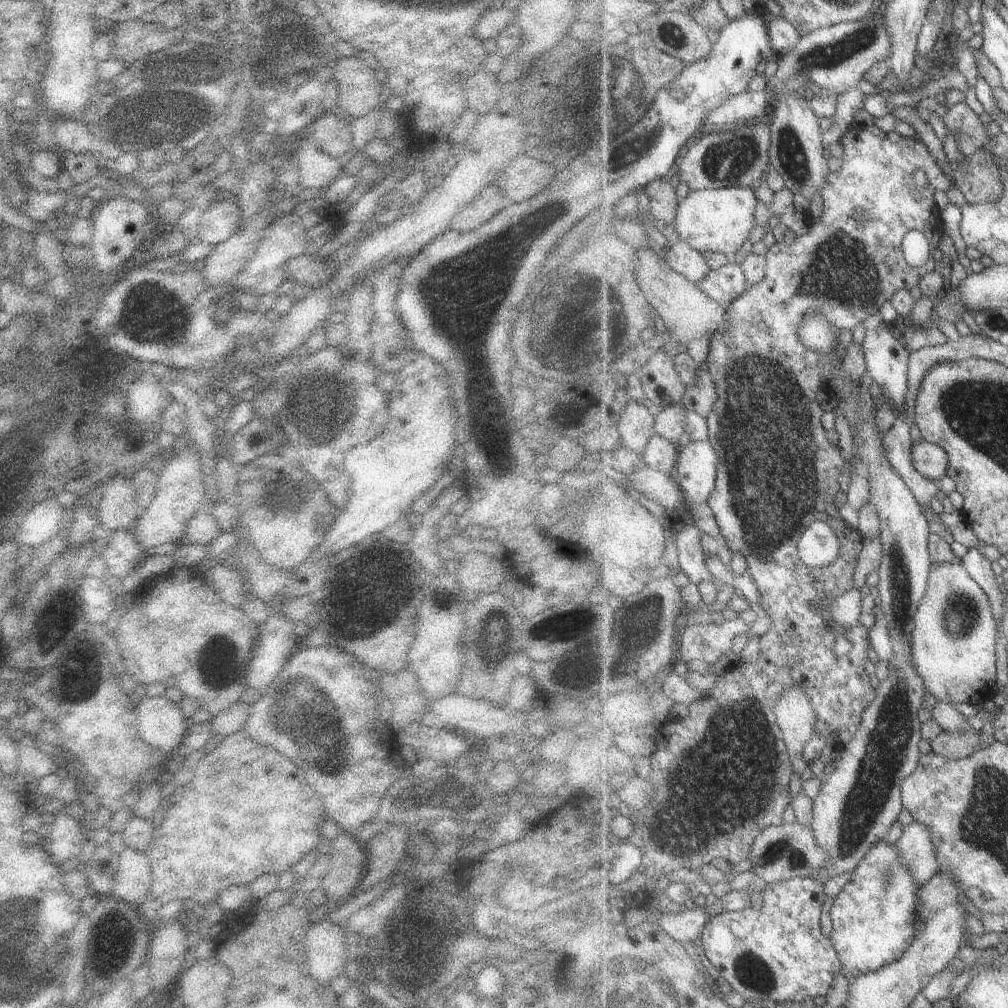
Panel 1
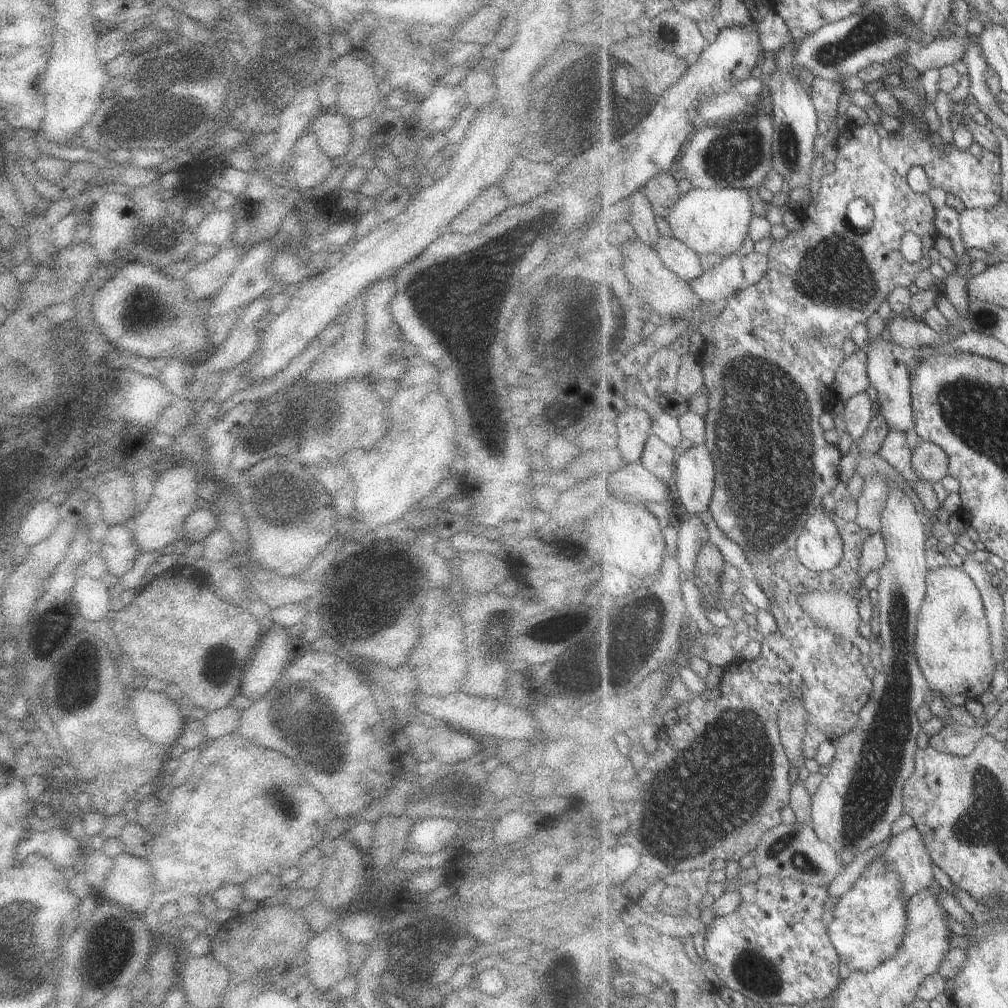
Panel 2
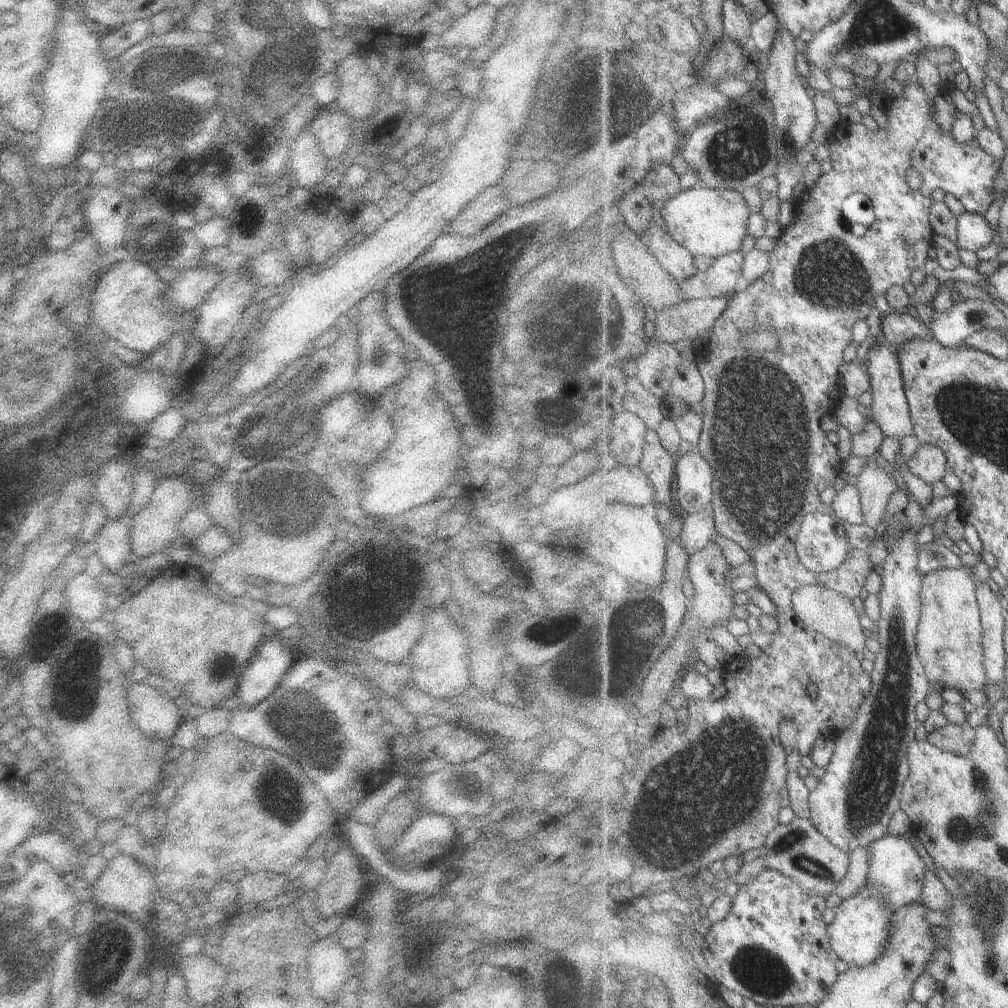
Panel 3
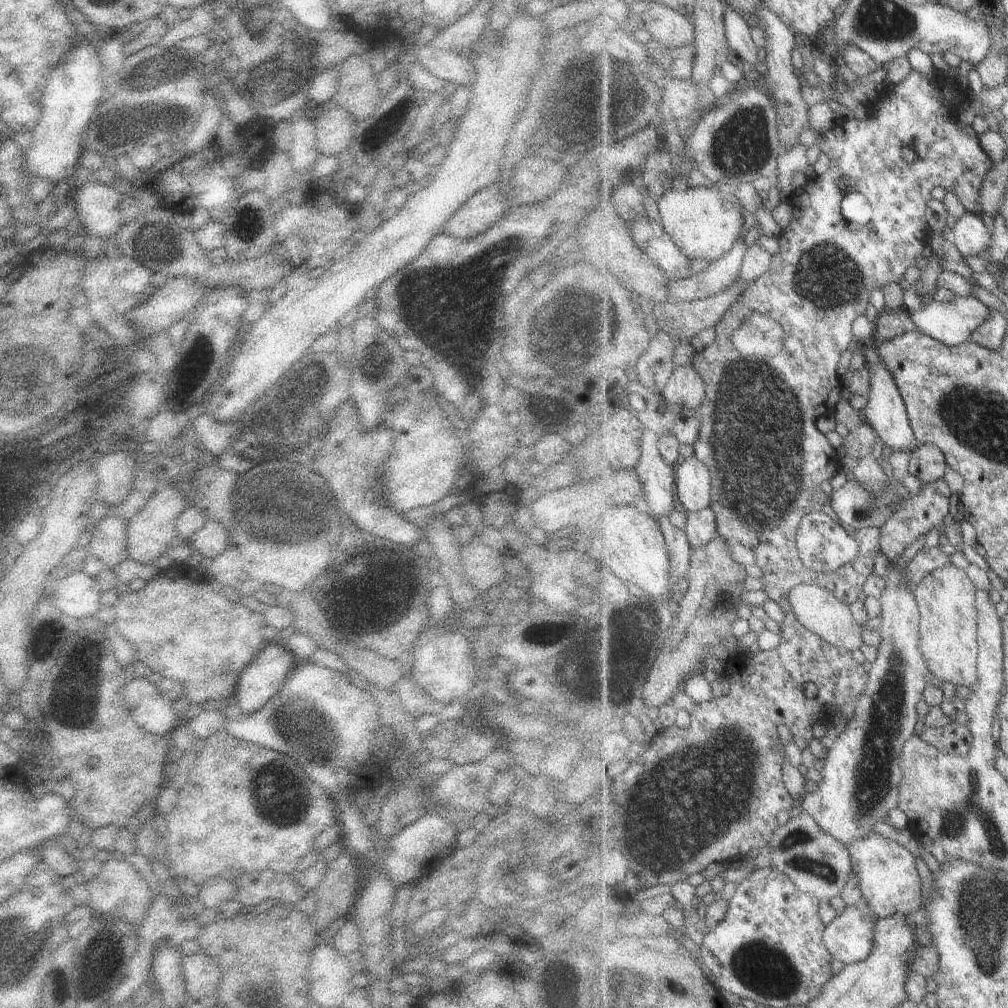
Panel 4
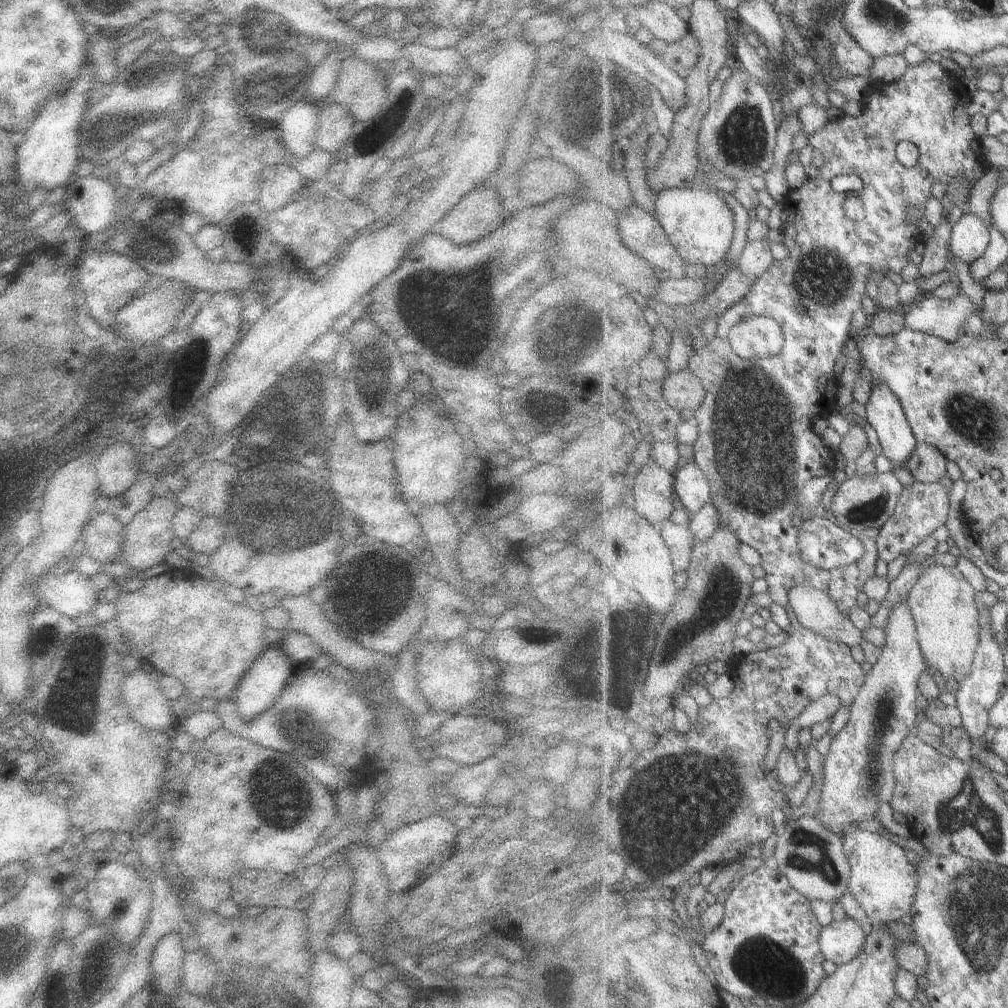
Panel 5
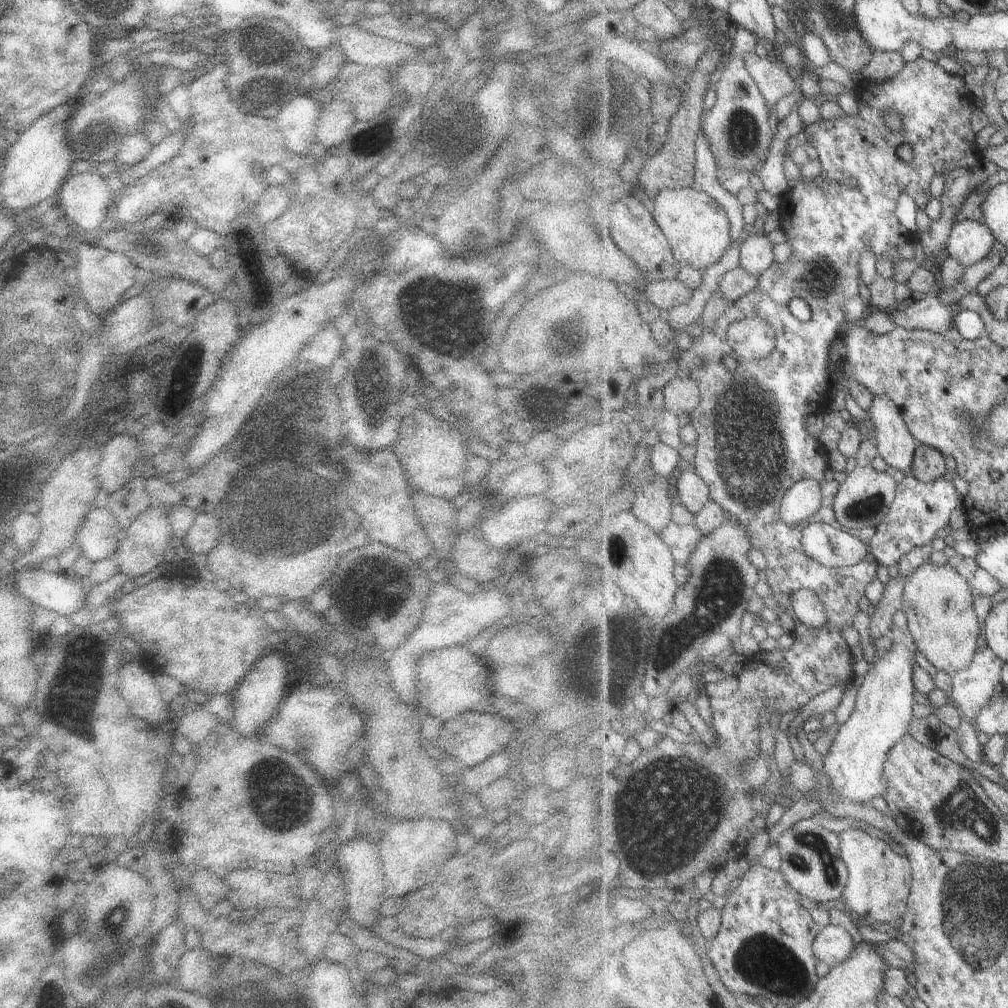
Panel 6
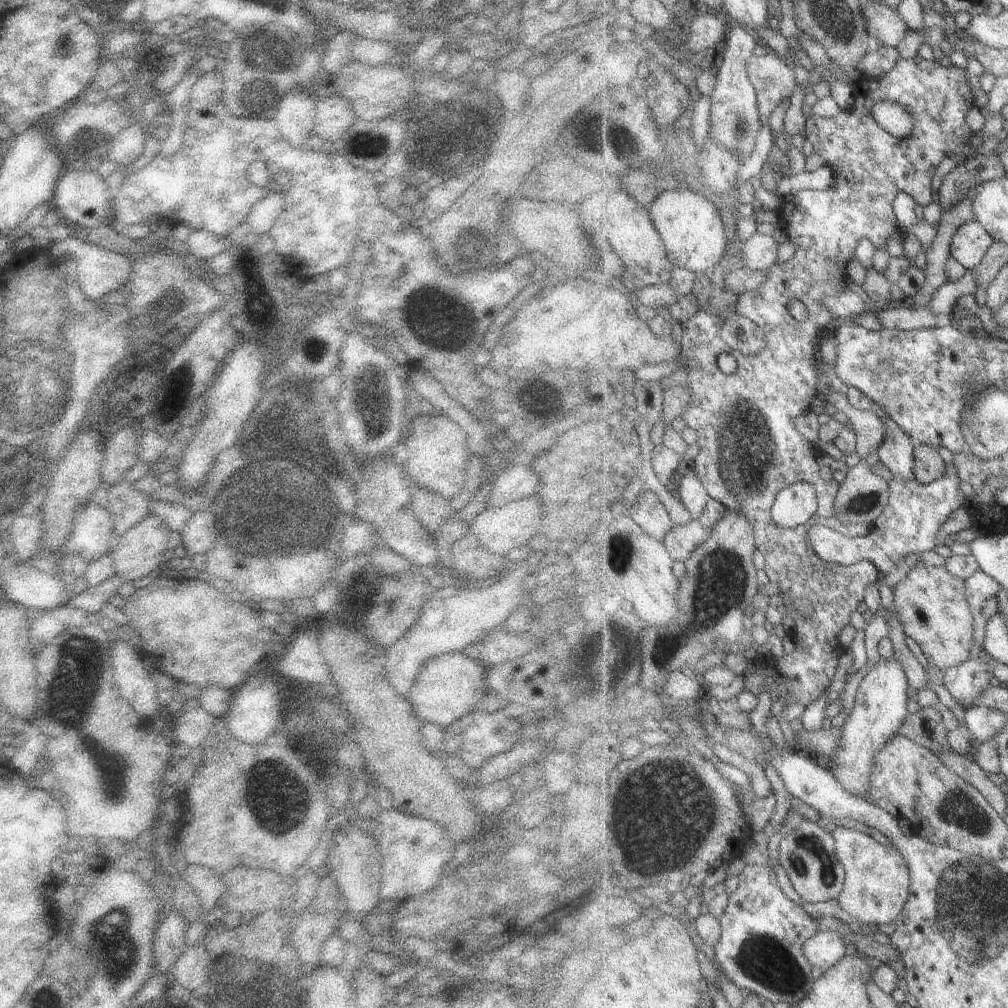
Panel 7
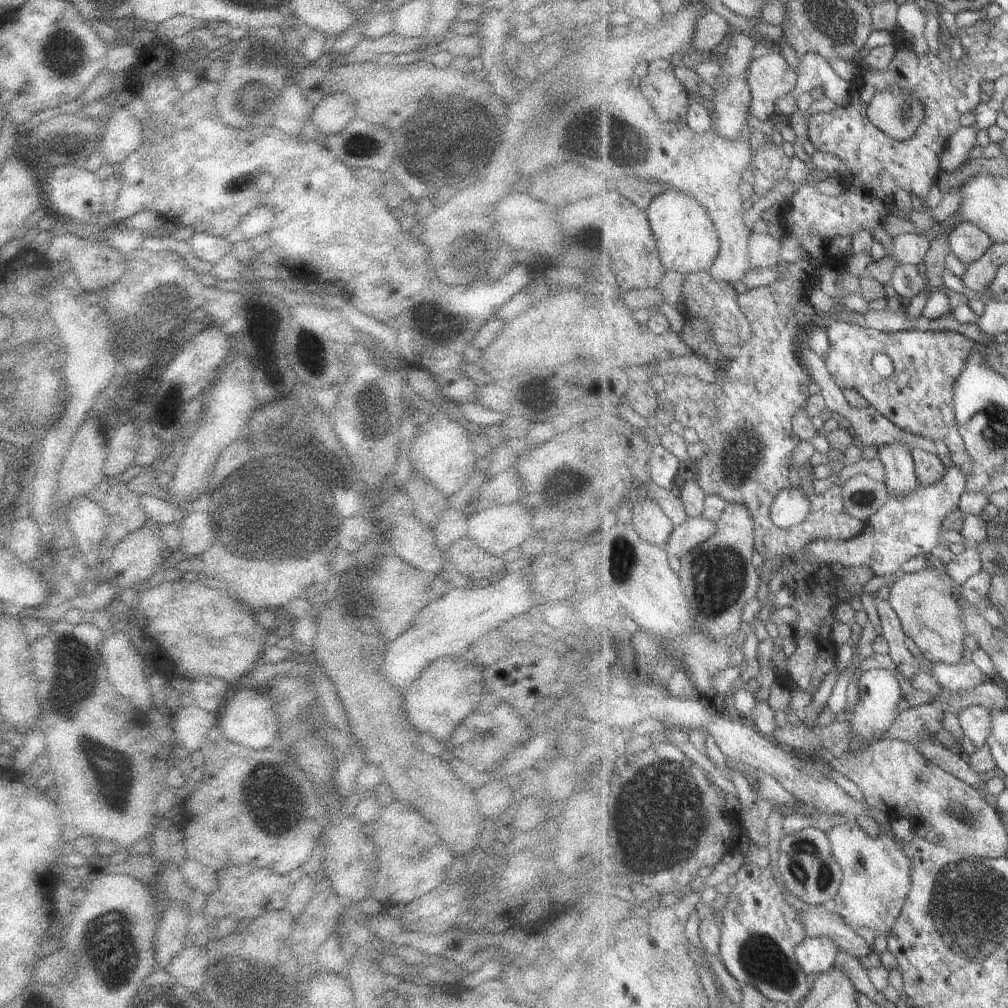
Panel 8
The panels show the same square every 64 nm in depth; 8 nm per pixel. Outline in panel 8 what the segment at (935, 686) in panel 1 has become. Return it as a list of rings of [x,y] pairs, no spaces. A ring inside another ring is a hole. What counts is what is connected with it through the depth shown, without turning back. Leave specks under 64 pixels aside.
[[[927,566],[914,573],[905,573],[890,586],[888,601],[899,615],[906,636],[915,642],[929,662],[954,665],[961,663],[967,652],[963,640],[968,630],[964,625],[959,592],[961,587],[949,573]]]

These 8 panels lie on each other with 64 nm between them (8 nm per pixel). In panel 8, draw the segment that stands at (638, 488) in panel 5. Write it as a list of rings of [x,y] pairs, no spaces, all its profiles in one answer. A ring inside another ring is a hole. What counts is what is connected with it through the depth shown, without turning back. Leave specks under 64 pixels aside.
[[[654,499],[641,500],[633,508],[633,524],[644,541],[665,548],[674,524]]]

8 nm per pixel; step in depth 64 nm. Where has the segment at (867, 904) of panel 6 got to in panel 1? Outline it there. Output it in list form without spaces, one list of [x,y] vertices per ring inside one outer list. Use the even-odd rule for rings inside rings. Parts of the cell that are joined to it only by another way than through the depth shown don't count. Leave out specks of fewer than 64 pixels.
[[[913,820],[904,827],[896,845],[916,883],[924,884],[940,870],[940,862],[929,827]]]

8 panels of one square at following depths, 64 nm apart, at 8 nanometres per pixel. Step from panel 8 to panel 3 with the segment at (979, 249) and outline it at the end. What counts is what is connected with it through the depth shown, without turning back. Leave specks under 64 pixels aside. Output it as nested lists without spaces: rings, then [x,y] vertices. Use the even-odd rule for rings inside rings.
[[[966,210],[958,216],[957,242],[965,255],[972,255],[979,248],[991,244],[995,233],[983,213]]]

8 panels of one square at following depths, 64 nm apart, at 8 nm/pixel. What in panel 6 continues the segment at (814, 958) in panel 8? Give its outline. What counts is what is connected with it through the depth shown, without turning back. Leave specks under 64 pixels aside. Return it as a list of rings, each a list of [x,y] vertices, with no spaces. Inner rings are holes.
[[[829,924],[821,929],[812,947],[818,961],[832,968],[852,956],[859,945],[855,944],[853,938],[855,934],[851,934],[843,926]]]

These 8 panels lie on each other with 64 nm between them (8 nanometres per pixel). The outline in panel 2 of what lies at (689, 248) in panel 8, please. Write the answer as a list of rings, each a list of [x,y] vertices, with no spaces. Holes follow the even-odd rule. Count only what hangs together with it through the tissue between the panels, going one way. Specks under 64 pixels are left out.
[[[692,187],[674,202],[666,220],[673,236],[688,244],[695,252],[700,255],[722,254],[726,257],[737,253],[748,239],[753,215],[753,200],[747,189]]]

